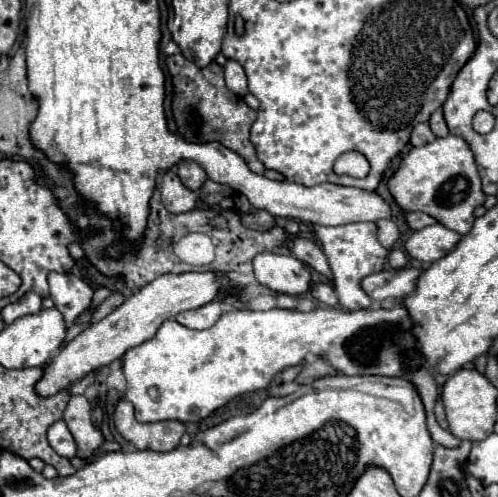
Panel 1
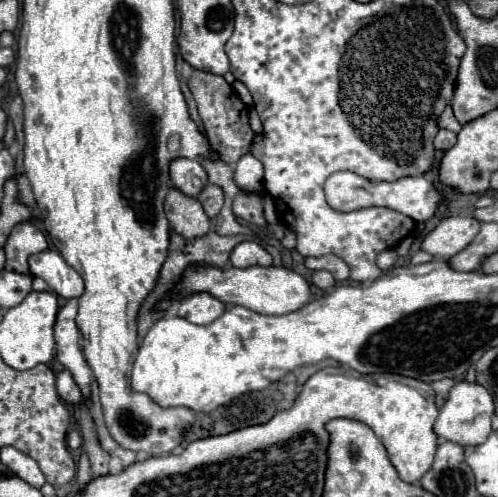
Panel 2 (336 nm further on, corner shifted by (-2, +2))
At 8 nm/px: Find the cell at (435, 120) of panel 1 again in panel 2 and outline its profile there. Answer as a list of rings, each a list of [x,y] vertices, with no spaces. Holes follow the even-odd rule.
[[[447,106],[445,112],[439,116],[439,128],[447,128],[451,132],[459,132],[461,130],[461,124],[455,120],[451,106]]]

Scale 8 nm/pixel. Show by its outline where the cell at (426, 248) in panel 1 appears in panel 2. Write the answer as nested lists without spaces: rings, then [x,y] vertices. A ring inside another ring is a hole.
[[[449,216],[425,236],[421,250],[435,258],[451,258],[469,246],[469,242],[477,236],[479,226],[481,224],[473,216]]]

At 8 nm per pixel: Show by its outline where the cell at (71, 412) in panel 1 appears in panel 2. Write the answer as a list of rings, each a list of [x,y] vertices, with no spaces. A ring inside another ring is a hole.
[[[67,370],[57,374],[57,392],[67,404],[81,404],[81,400],[83,400],[77,382],[73,380],[73,376]]]

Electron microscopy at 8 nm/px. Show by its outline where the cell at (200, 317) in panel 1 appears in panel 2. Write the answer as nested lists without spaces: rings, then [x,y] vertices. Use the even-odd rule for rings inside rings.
[[[191,294],[179,302],[179,316],[193,324],[211,324],[225,312],[225,304],[209,294]]]

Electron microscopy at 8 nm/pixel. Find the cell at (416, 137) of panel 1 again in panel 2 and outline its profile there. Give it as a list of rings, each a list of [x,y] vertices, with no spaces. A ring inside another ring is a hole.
[[[439,130],[433,144],[435,144],[437,150],[449,150],[455,142],[457,142],[457,134],[453,134],[449,130]]]

